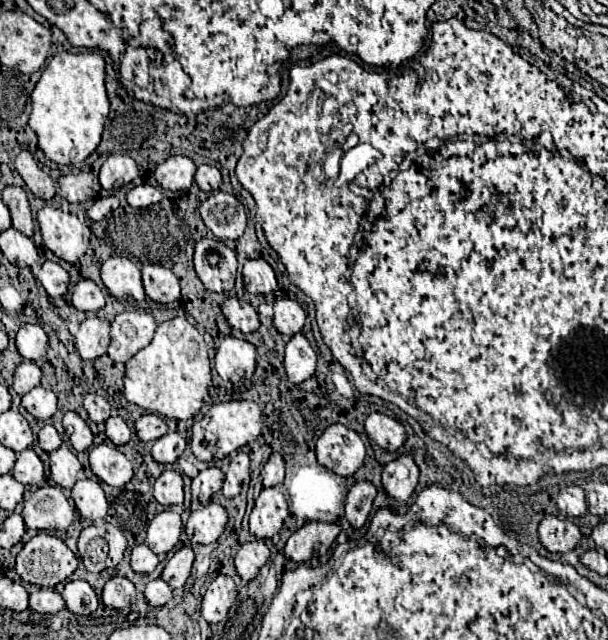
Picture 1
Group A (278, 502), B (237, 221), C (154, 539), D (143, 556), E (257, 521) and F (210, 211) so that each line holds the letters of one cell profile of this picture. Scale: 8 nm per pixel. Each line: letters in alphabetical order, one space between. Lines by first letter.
A E
B F
C
D

